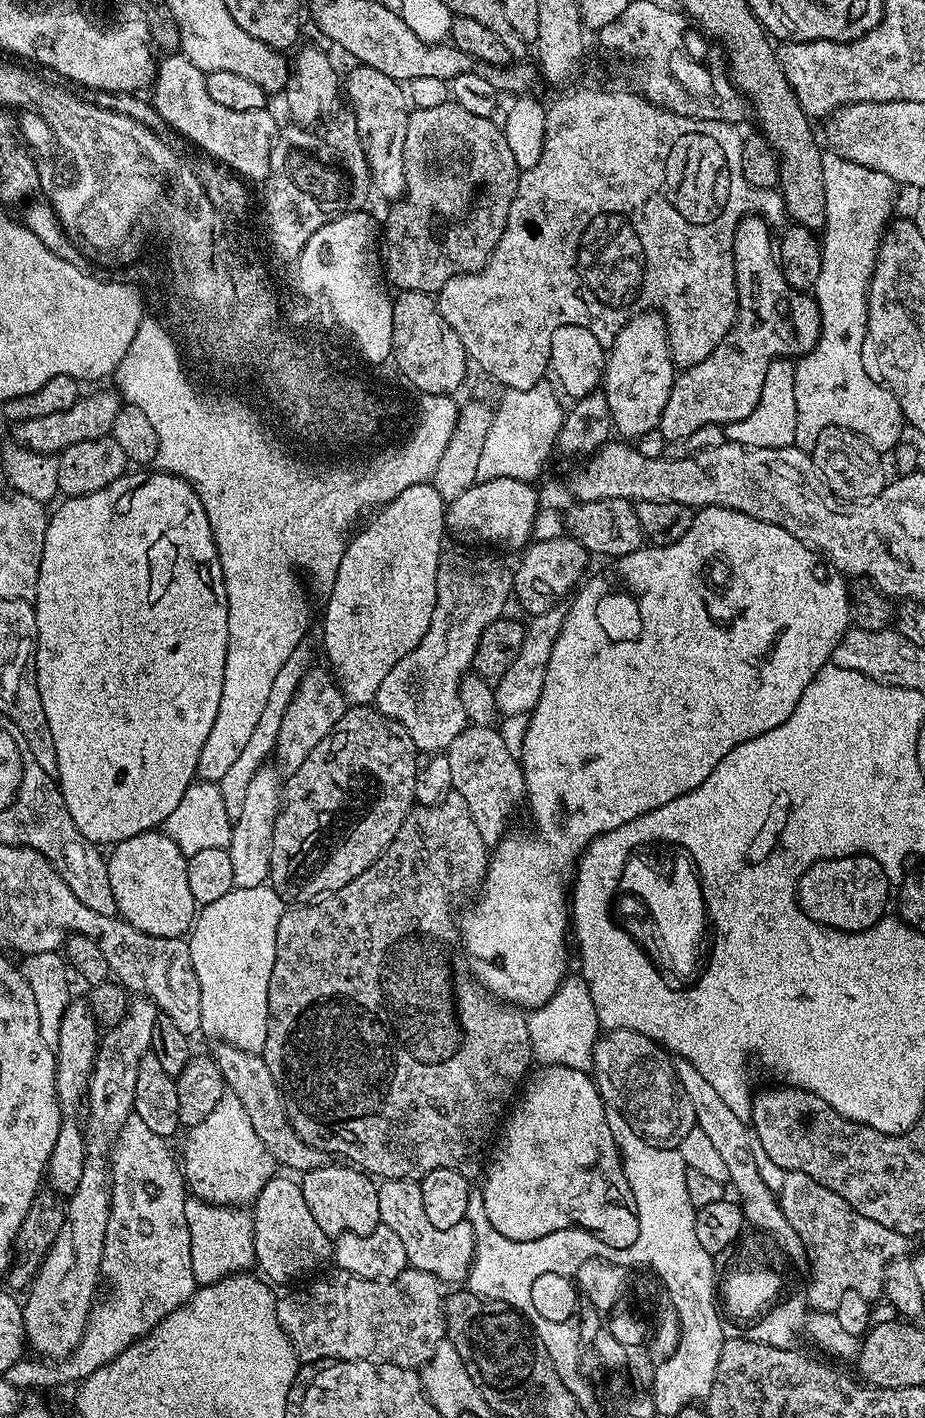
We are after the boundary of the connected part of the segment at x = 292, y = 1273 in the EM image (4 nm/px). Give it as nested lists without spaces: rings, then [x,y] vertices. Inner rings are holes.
[[[274,1175],[259,1192],[252,1206],[257,1265],[262,1268],[261,1273],[267,1281],[288,1285],[315,1273],[316,1268],[331,1259],[334,1250],[331,1237],[321,1230],[311,1214],[299,1181],[290,1178]]]

